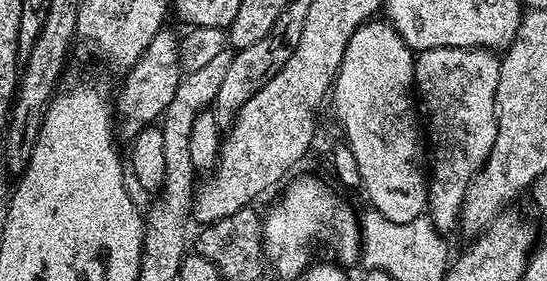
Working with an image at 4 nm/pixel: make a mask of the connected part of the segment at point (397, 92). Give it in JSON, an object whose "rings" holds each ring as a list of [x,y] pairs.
{"rings":[[[384,20],[372,21],[358,25],[351,35],[331,89],[331,101],[333,99],[336,104],[337,121],[349,140],[346,141],[347,147],[353,152],[363,189],[365,185],[366,191],[369,192],[368,204],[378,209],[387,219],[391,219],[391,223],[411,223],[426,212],[429,199],[427,141],[423,136],[423,125],[419,120],[414,98],[411,96],[411,90],[414,88],[415,53],[394,31],[392,25]]]}

